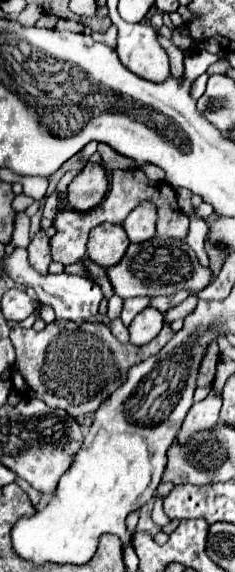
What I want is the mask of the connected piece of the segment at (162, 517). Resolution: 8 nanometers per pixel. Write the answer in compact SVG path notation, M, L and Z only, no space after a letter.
M158 496L155 497L155 504L151 512L151 518L154 520L154 522L156 522L156 524L159 524L162 527L171 521L171 519L164 513L163 499Z

